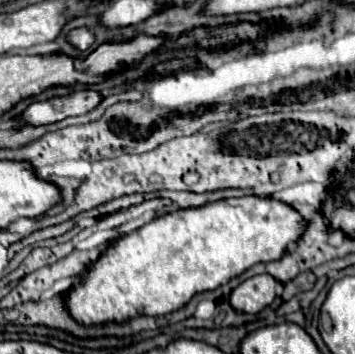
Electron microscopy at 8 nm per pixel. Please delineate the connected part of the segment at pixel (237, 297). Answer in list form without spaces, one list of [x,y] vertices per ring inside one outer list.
[[[256,275],[244,283],[240,283],[230,293],[230,305],[238,313],[260,313],[268,307],[276,297],[276,281],[270,275]]]

